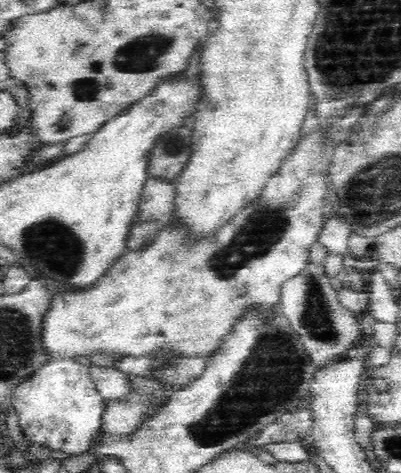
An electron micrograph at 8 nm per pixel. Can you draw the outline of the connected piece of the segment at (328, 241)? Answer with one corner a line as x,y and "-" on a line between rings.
338,213
331,214
320,233
319,242
330,256
344,256
355,258
350,251
349,234
352,232
349,223

